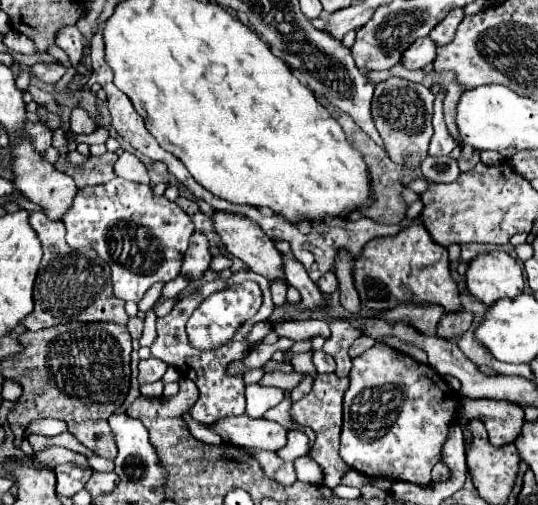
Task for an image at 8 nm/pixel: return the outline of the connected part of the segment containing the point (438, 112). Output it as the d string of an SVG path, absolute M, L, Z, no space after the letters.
M441 88L441 92L435 96L435 114L433 114L435 134L429 144L429 156L447 156L457 146L443 122L443 98L445 98L445 90Z

